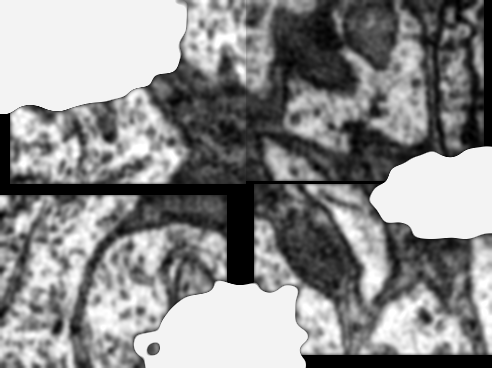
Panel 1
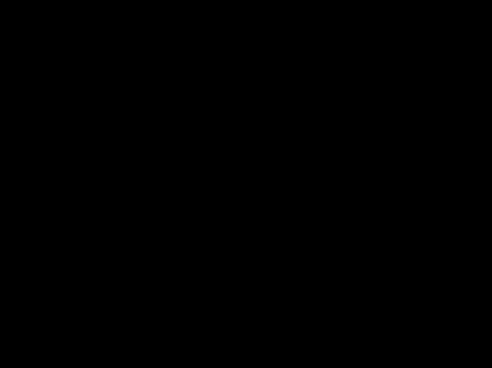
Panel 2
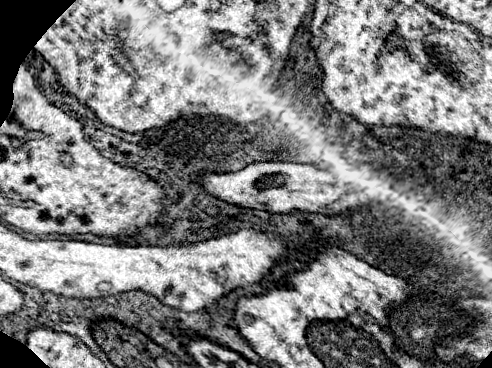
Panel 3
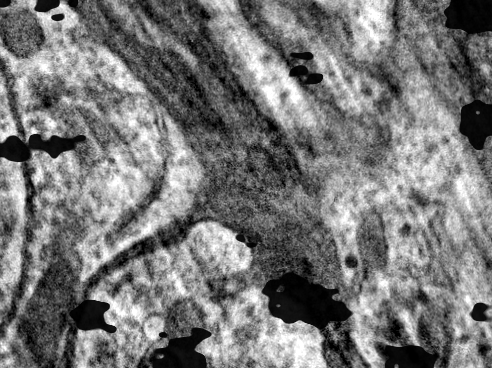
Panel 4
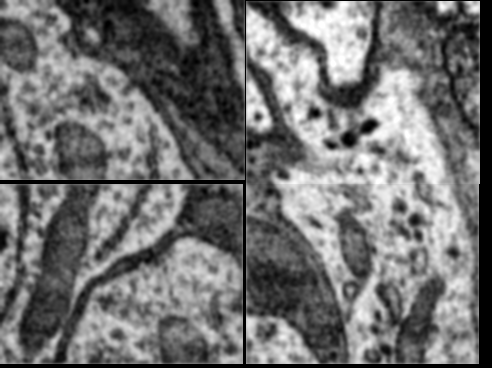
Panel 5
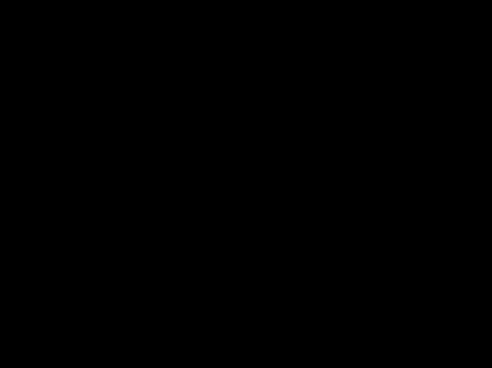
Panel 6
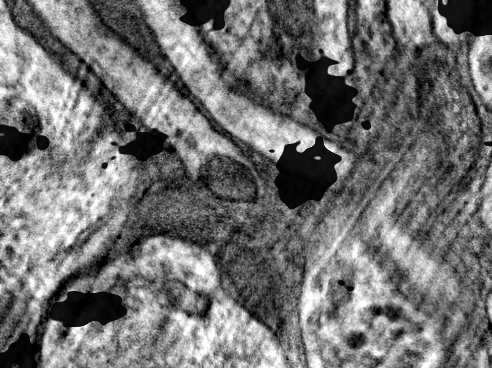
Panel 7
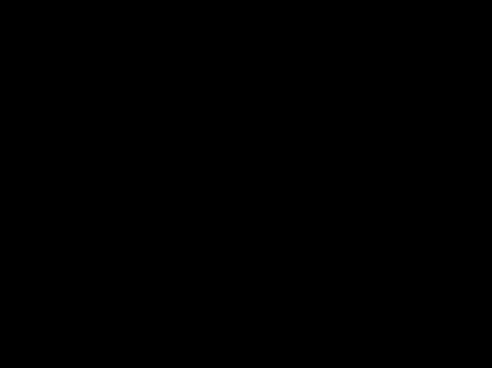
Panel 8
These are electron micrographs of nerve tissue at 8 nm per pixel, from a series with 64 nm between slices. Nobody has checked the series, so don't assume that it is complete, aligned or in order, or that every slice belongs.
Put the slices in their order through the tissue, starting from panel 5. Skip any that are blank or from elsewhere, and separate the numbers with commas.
5, 4, 7, 3, 1

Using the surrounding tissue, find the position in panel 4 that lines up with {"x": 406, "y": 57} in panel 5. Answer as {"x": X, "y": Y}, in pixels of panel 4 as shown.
{"x": 422, "y": 12}

